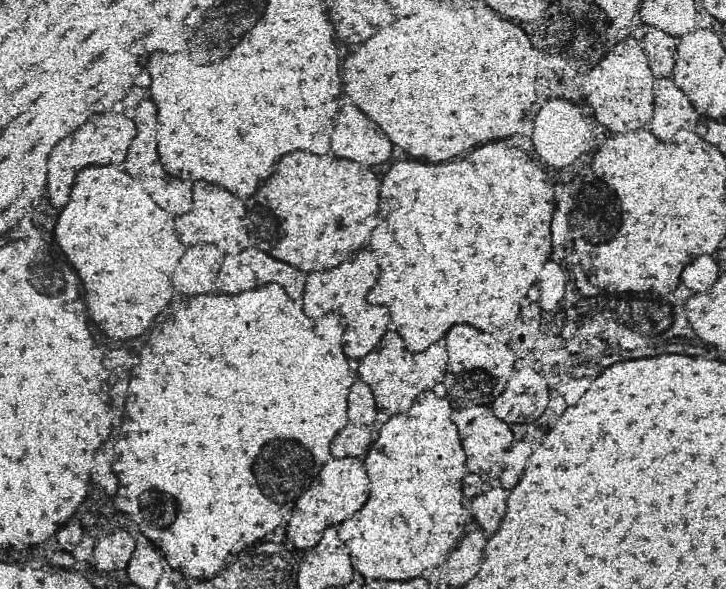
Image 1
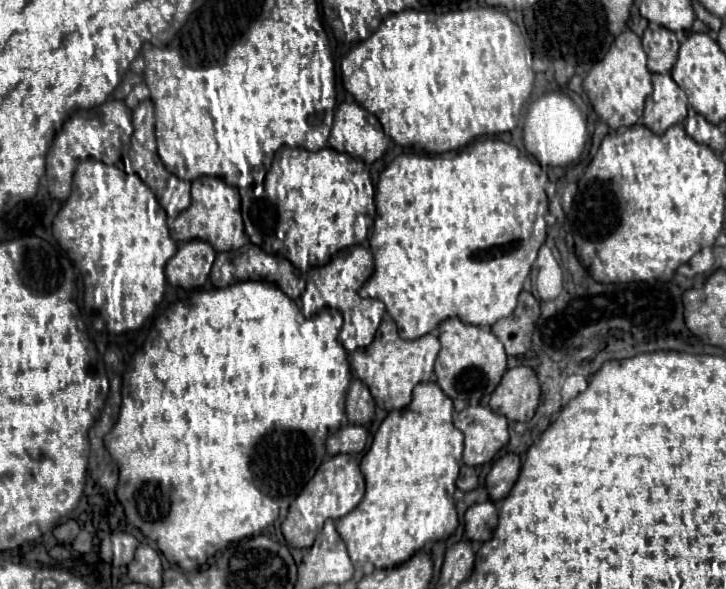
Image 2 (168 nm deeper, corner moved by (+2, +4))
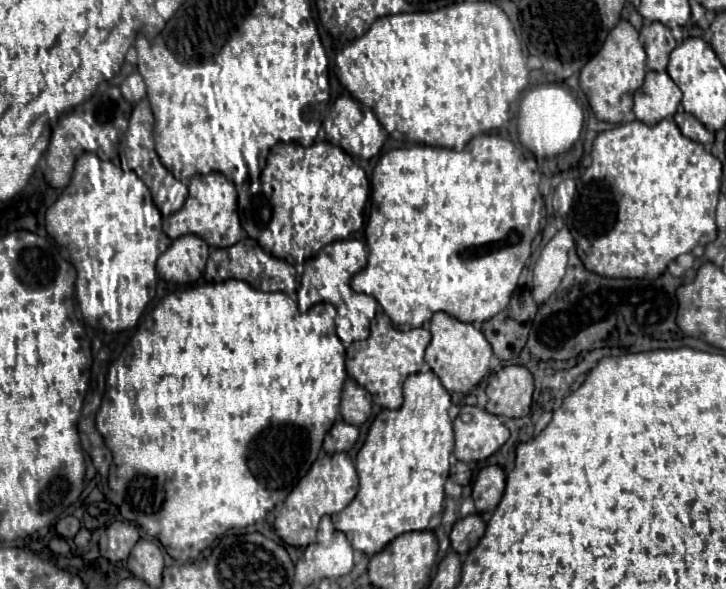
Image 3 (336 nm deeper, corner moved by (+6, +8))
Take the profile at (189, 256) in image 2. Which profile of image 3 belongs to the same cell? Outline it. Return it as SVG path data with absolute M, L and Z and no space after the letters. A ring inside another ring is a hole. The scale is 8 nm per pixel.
M188 234L170 244L170 248L158 258L156 270L168 282L192 284L202 276L206 260L208 244L194 234Z

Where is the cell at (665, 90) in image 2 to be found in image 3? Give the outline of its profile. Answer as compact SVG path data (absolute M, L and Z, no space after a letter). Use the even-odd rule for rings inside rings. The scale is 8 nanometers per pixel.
M648 70L642 88L634 94L634 114L644 124L658 124L676 114L680 100L682 92L668 72Z

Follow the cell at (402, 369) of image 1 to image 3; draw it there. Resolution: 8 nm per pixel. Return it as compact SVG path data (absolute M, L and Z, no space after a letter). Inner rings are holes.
M378 312L372 320L370 336L346 349L348 376L370 392L374 404L382 408L398 408L402 404L402 384L406 376L420 372L420 368L424 366L424 350L430 344L430 338L432 336L426 328L400 332L392 326L390 318L384 312Z

